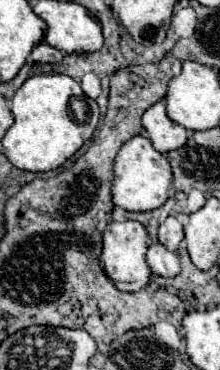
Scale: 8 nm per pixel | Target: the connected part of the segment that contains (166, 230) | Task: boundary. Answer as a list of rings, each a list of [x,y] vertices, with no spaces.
[[[169,216],[165,222],[161,222],[161,226],[159,226],[159,242],[167,250],[177,252],[181,240],[183,240],[183,226],[177,222],[175,216]]]

